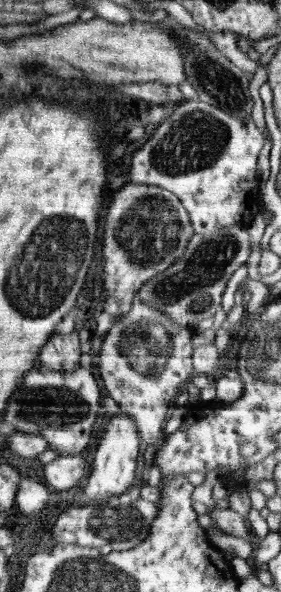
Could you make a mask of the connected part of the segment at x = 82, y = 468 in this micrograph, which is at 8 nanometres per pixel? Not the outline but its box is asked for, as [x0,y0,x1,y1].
[44,455,86,491]

